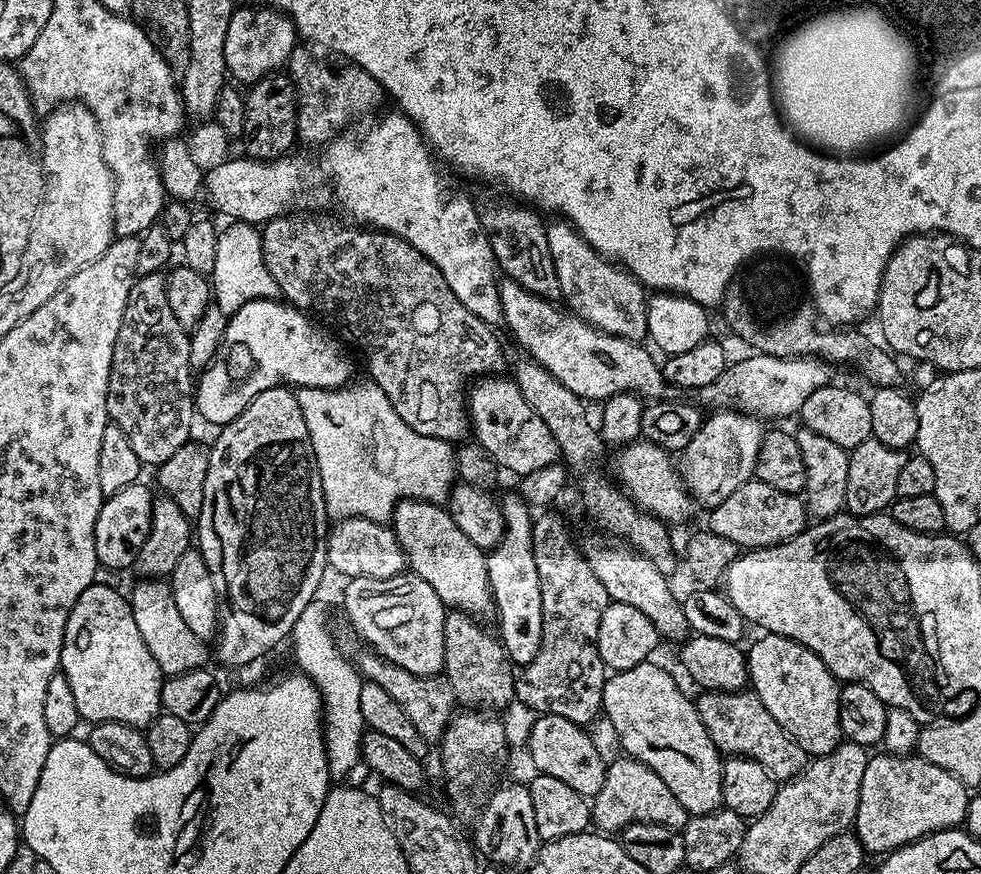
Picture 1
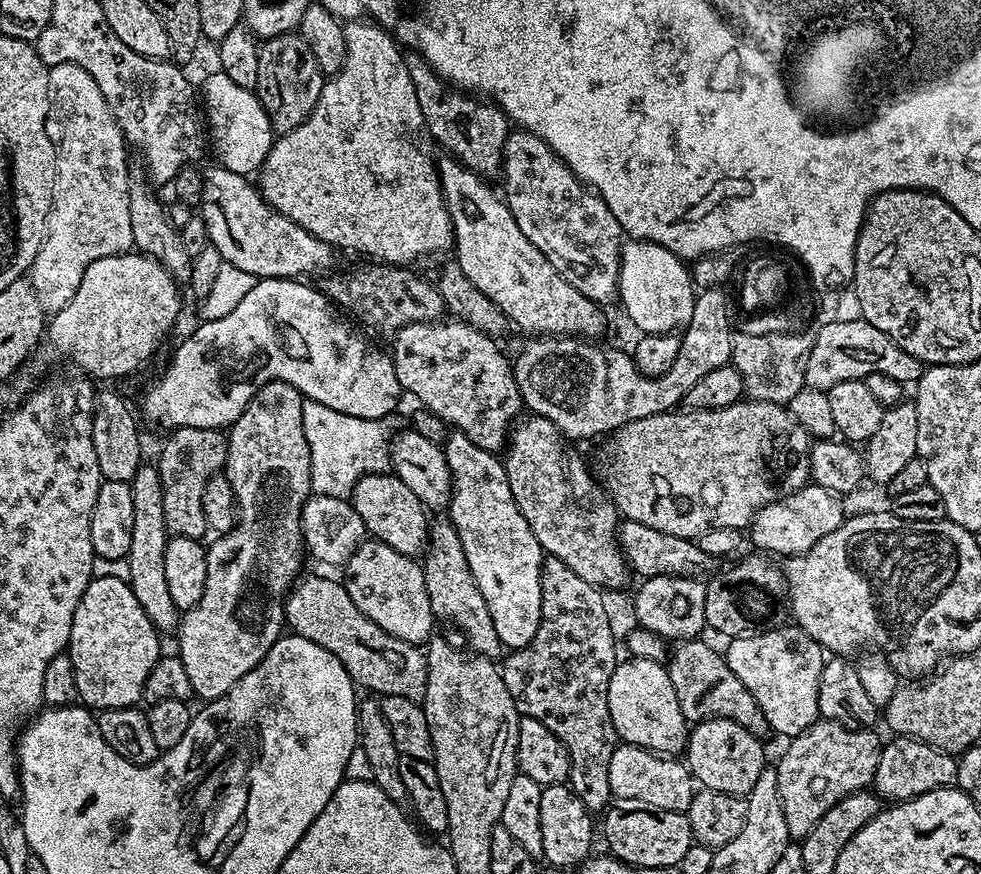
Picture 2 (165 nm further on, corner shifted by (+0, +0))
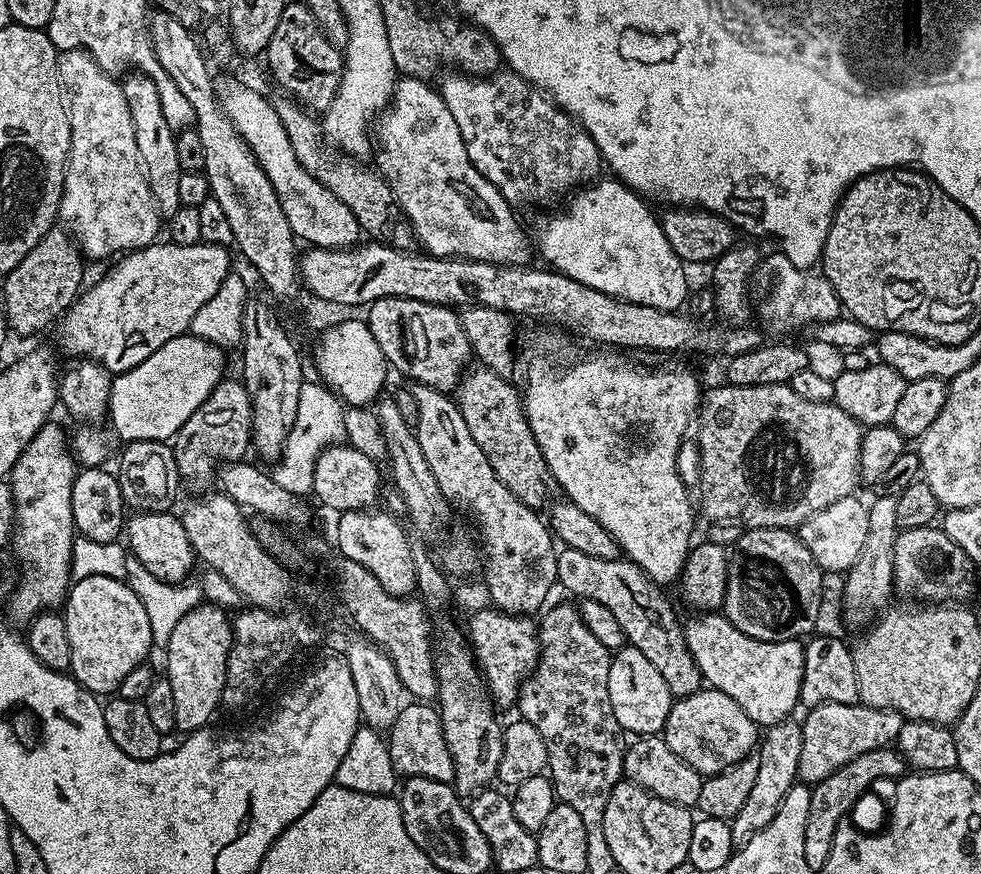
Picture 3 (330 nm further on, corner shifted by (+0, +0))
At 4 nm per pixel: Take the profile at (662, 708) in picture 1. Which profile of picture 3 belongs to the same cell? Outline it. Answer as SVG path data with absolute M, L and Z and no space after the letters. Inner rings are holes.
M625 646L612 652L608 689L614 718L618 718L625 733L636 738L663 733L674 697L662 674L658 674L658 669L648 661L646 654L642 654L642 650Z

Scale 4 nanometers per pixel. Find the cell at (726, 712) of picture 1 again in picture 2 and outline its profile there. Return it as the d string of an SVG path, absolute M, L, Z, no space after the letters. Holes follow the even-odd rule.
M704 638L681 640L671 649L666 661L670 674L670 682L674 682L674 694L678 694L678 706L682 706L682 714L689 722L699 722L709 718L726 718L738 722L750 734L764 738L770 729L766 722L766 714L762 714L762 706L754 702L754 694L742 686L738 674L730 670L727 659L720 656L704 641Z

